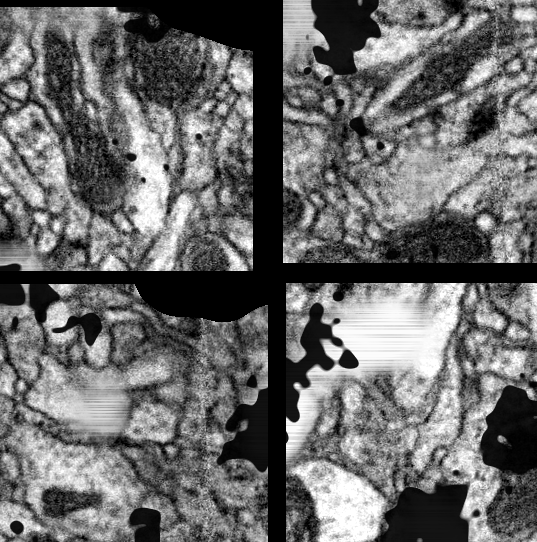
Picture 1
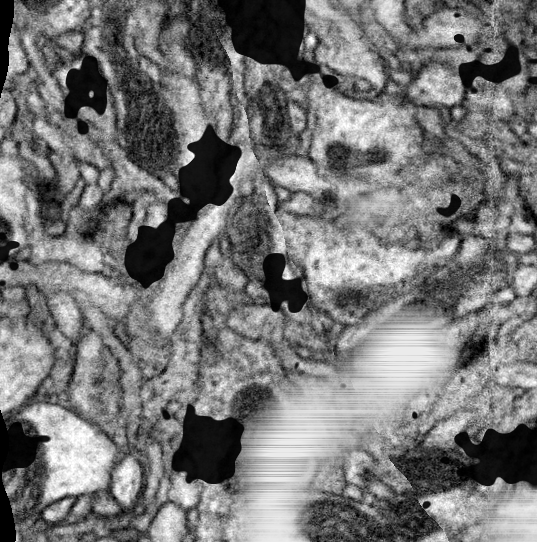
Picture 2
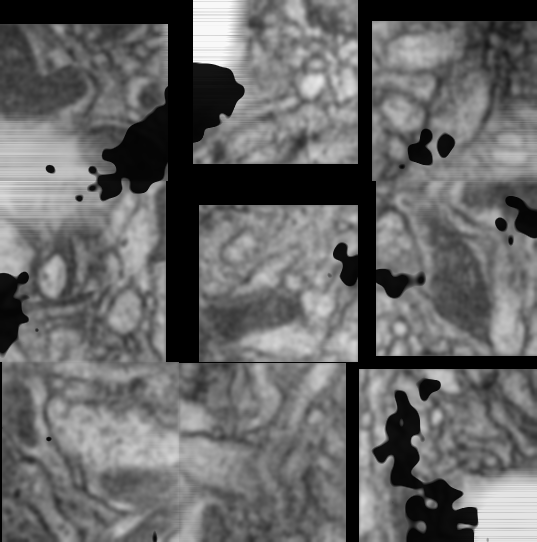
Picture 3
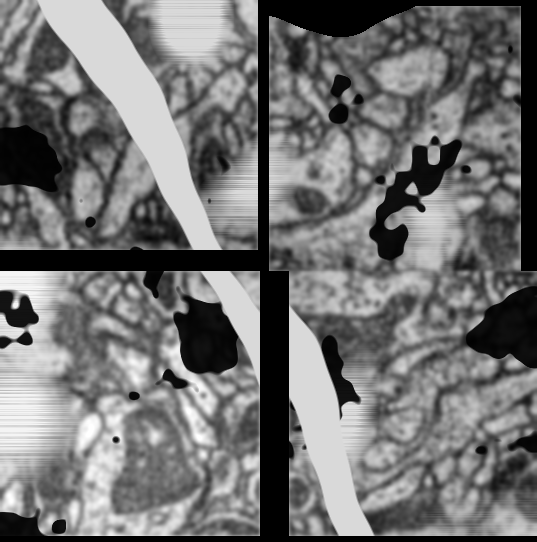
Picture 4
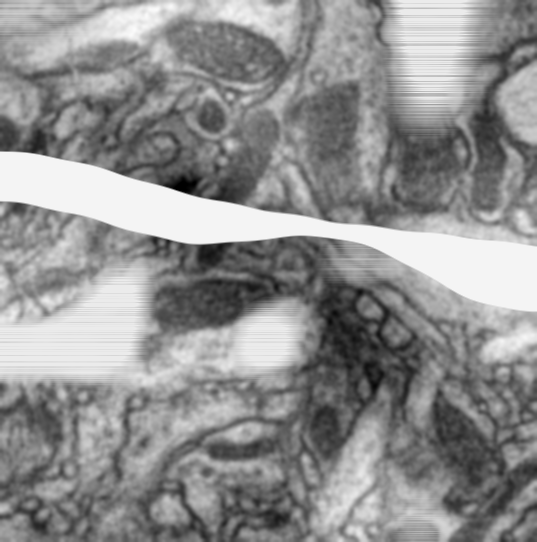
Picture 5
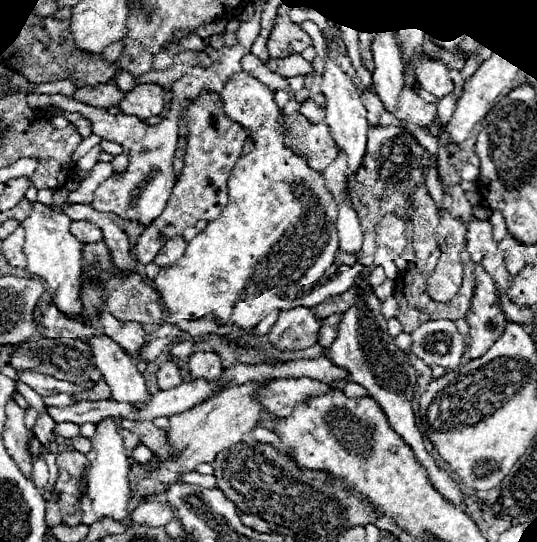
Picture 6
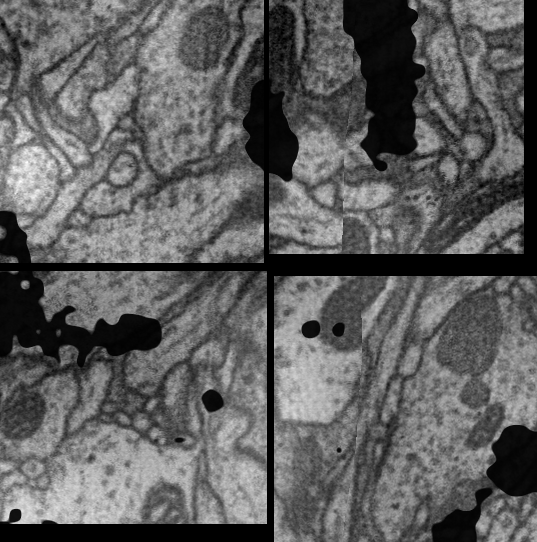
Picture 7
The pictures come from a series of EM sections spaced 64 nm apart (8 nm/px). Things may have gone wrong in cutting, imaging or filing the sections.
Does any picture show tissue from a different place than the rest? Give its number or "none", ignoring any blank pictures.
7

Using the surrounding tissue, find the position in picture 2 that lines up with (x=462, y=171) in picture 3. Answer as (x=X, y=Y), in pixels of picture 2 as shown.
(x=500, y=147)

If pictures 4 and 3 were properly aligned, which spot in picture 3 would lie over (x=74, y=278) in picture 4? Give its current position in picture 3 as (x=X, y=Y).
(x=287, y=416)

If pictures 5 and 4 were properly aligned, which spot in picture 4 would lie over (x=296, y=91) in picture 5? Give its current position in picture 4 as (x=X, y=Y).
(x=183, y=505)

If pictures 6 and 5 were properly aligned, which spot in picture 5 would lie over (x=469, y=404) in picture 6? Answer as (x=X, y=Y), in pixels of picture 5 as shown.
(x=234, y=48)

